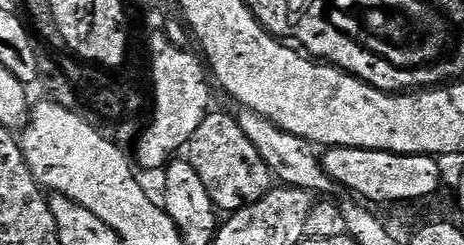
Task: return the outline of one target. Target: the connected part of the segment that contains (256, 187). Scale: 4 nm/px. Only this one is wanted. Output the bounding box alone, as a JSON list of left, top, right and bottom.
[190,114,272,213]

